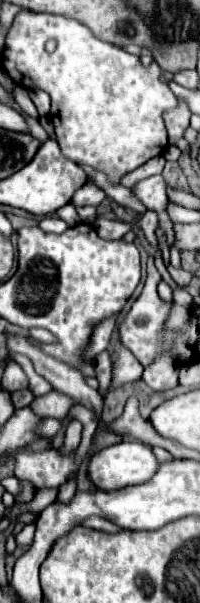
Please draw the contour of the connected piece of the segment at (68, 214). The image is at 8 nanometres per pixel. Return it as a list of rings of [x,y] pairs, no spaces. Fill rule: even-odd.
[[[71,202],[59,208],[56,211],[56,214],[59,216],[59,218],[65,221],[69,227],[74,227],[81,222],[75,206]]]

